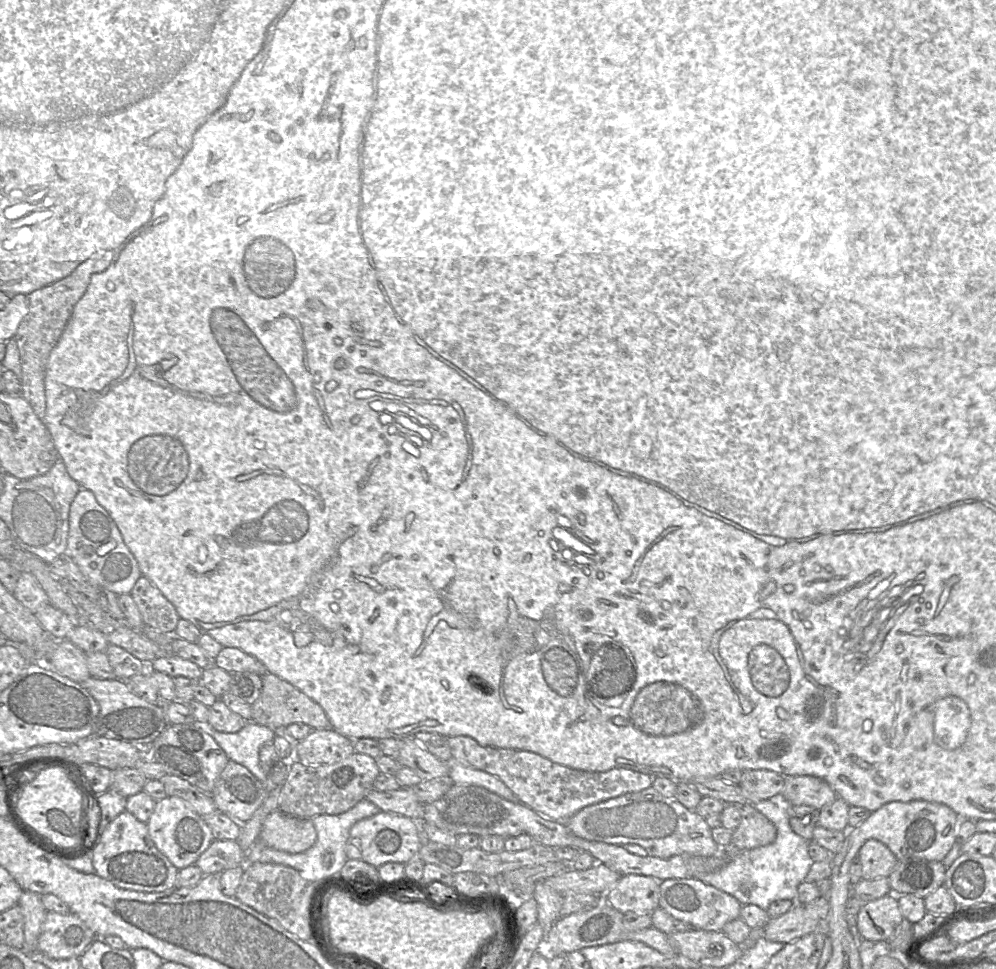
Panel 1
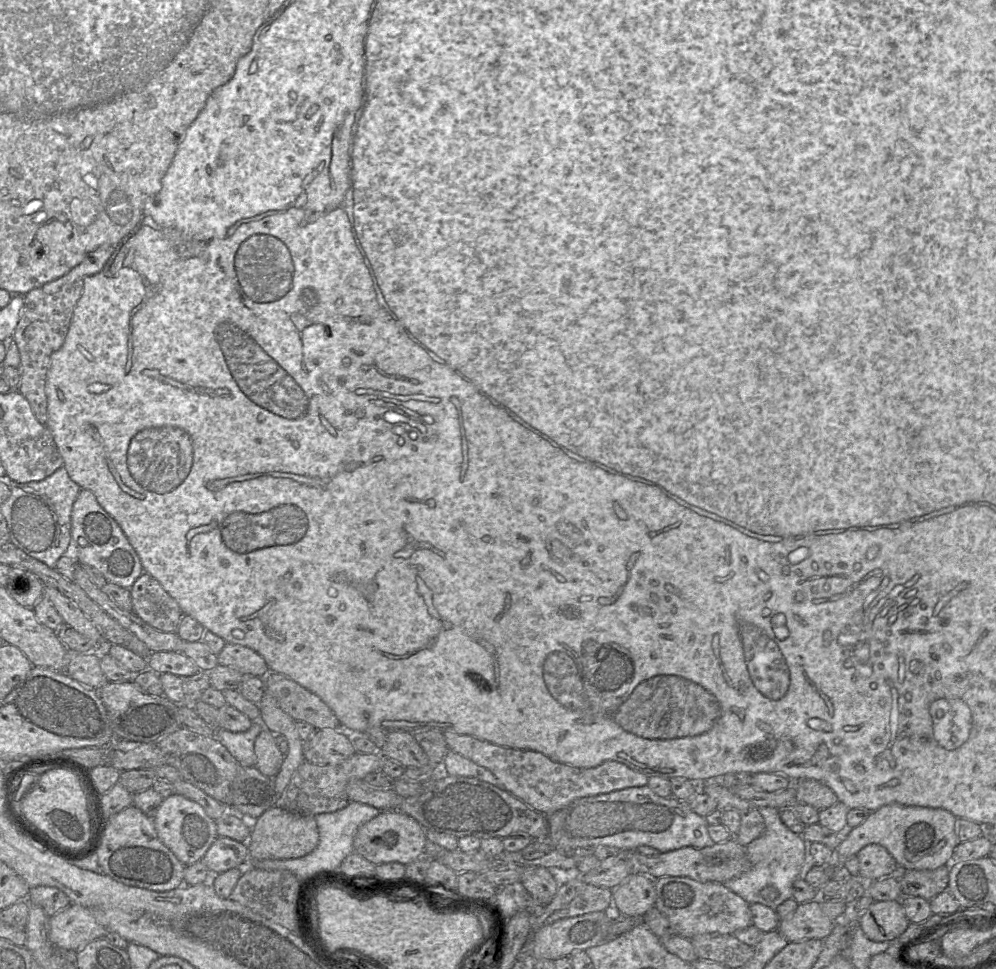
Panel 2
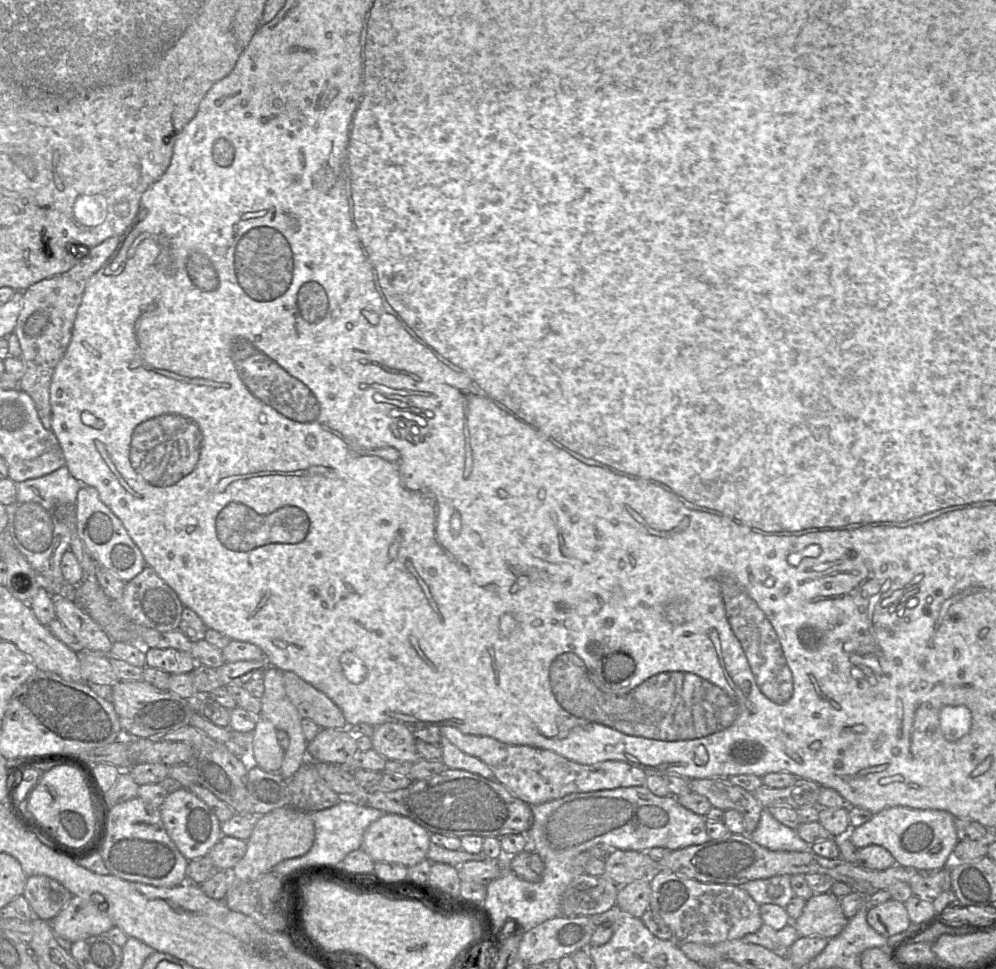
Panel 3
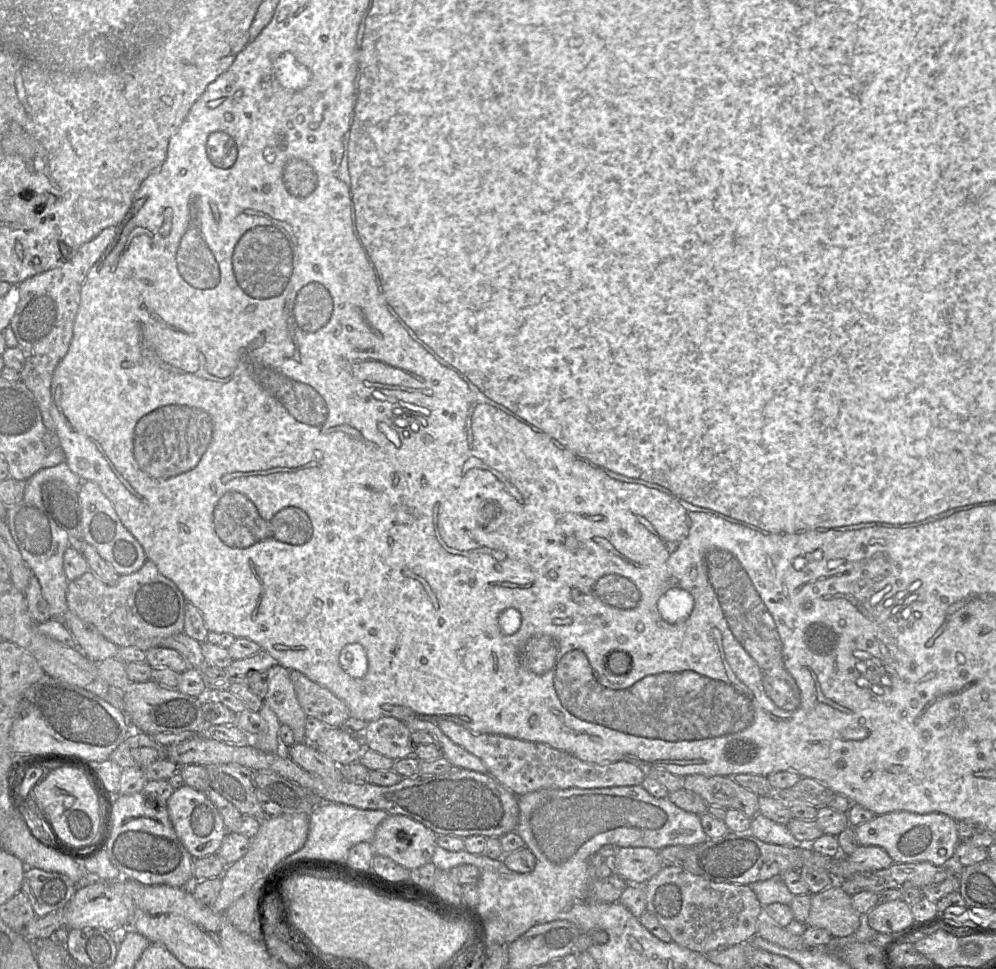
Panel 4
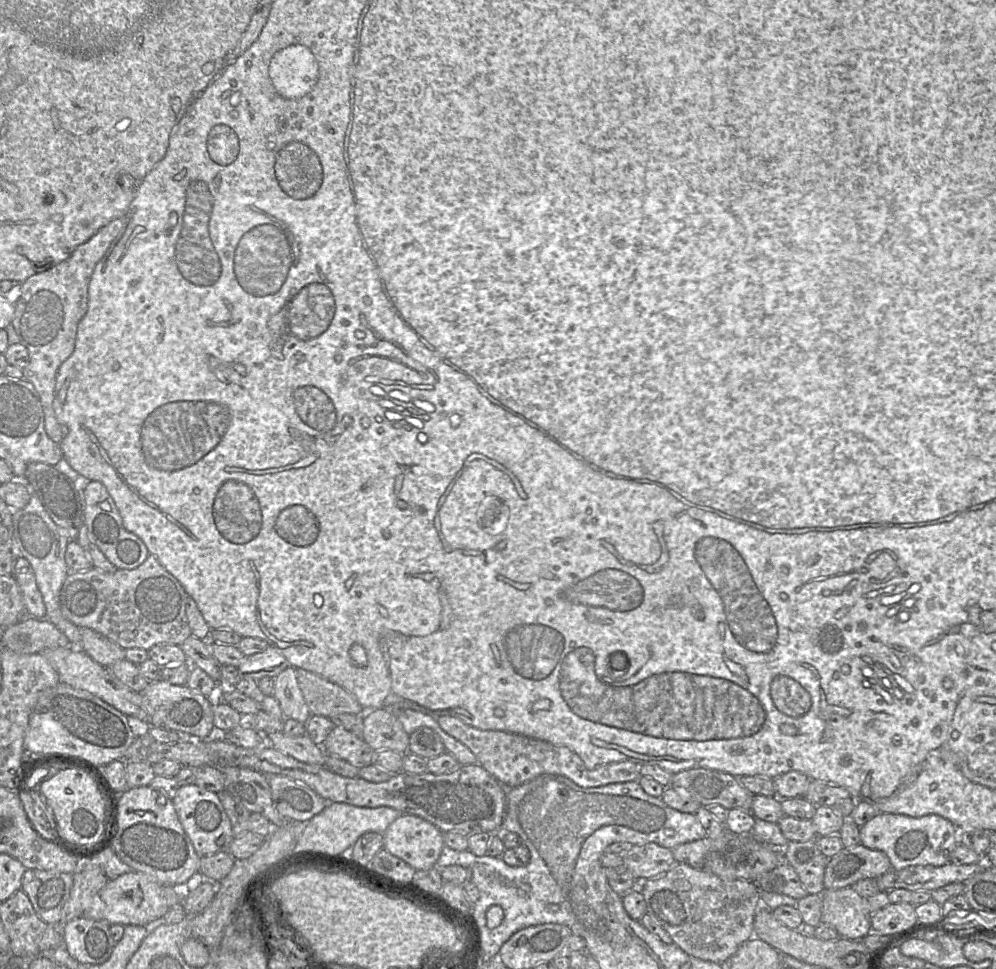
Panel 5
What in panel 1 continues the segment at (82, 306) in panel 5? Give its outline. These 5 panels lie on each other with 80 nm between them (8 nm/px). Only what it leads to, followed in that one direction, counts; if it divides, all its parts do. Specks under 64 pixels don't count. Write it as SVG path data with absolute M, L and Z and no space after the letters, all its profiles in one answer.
M101 251L79 264L65 278L38 289L29 295L28 312L14 336L20 353L22 368L21 396L31 405L39 419L46 413L45 375L51 351L58 343L76 303L85 293L93 274L105 271L111 263L113 251Z

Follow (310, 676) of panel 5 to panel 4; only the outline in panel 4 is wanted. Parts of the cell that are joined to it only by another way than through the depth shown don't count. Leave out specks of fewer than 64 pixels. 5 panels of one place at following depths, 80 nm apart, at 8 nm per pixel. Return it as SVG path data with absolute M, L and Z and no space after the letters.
M290 670L290 678L306 716L317 718L328 727L340 727L350 717L347 705L327 688L297 670Z

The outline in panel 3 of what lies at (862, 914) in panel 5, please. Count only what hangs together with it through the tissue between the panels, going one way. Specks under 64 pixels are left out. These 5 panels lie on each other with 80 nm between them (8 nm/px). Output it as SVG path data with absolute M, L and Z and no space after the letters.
M827 892L814 894L808 899L801 916L790 923L800 937L823 937L829 940L839 935L847 922L840 899Z

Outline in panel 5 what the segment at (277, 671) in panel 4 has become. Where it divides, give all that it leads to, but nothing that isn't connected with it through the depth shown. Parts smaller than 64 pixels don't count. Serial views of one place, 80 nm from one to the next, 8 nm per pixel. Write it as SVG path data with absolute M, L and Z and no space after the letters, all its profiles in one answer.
M288 667L275 677L273 696L278 700L285 718L306 724L312 714L299 687L295 669Z

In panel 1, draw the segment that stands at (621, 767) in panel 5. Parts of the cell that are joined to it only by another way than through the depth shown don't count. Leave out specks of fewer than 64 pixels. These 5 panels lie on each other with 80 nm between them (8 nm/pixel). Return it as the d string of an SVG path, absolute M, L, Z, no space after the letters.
M469 736L447 737L452 759L498 777L516 799L553 821L566 821L582 808L652 786L653 777L630 769L587 772L561 765L534 752L482 746Z

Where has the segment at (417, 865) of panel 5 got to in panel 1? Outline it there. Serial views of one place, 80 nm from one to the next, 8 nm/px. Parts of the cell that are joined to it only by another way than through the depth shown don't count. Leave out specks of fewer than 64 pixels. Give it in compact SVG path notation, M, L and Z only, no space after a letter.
M380 811L351 827L345 846L347 858L362 860L376 868L388 862L407 864L421 848L417 827L418 822L409 817Z

